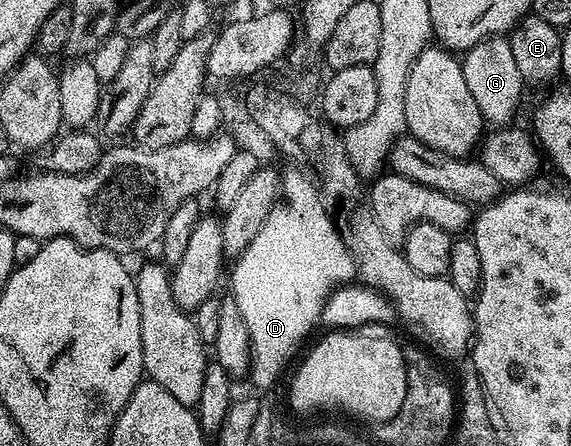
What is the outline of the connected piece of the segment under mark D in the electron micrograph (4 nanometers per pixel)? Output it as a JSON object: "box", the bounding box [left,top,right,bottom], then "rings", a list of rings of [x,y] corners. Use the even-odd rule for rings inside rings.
{"box":[230,172,357,388],"rings":[[[291,172],[288,176],[284,175],[281,180],[281,199],[275,205],[275,209],[269,214],[269,218],[261,226],[261,230],[253,238],[253,242],[249,242],[249,246],[243,253],[234,261],[235,273],[231,276],[230,291],[235,297],[237,306],[241,310],[241,314],[245,318],[245,326],[249,326],[249,338],[251,339],[251,370],[249,373],[249,380],[252,380],[259,388],[271,388],[279,380],[279,375],[283,372],[283,367],[291,360],[291,355],[295,352],[295,347],[306,338],[311,332],[311,327],[316,323],[320,323],[323,308],[330,299],[331,293],[342,285],[346,285],[348,281],[354,277],[357,272],[357,265],[354,255],[349,247],[348,241],[341,235],[340,229],[337,227],[336,221],[332,216],[323,209],[323,204],[319,201],[319,196],[315,193],[315,188],[303,176],[298,176],[297,173]]]}

